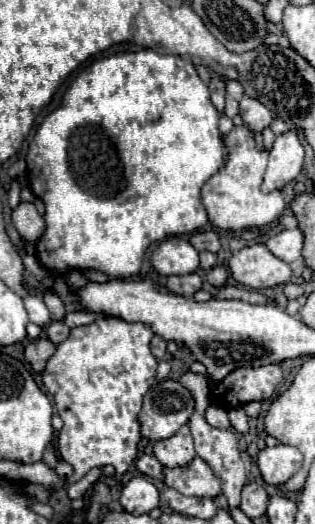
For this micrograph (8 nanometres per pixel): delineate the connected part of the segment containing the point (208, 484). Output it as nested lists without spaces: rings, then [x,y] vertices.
[[[195,457],[185,467],[175,467],[175,469],[165,467],[163,473],[165,473],[165,485],[177,489],[183,495],[209,497],[209,499],[215,499],[217,495],[221,495],[219,477],[201,457]]]

